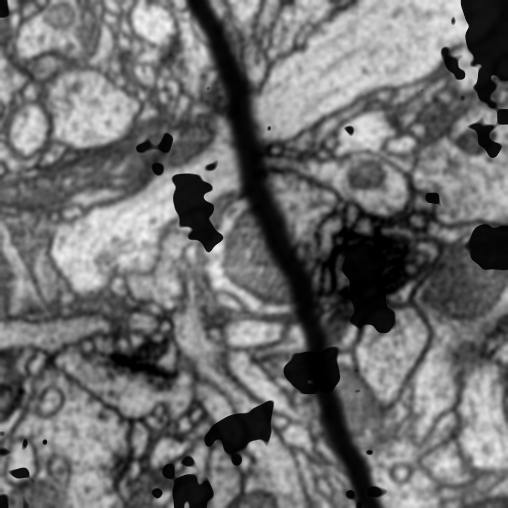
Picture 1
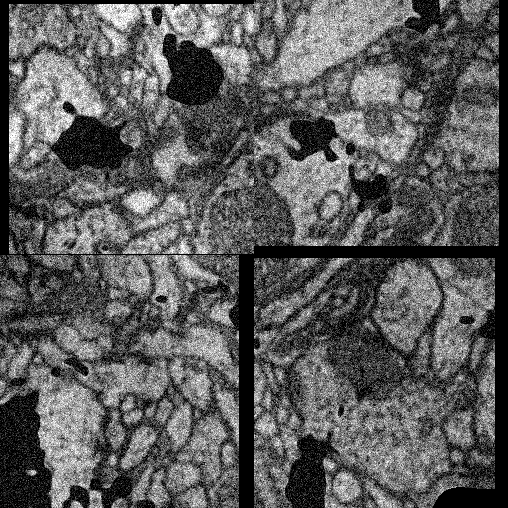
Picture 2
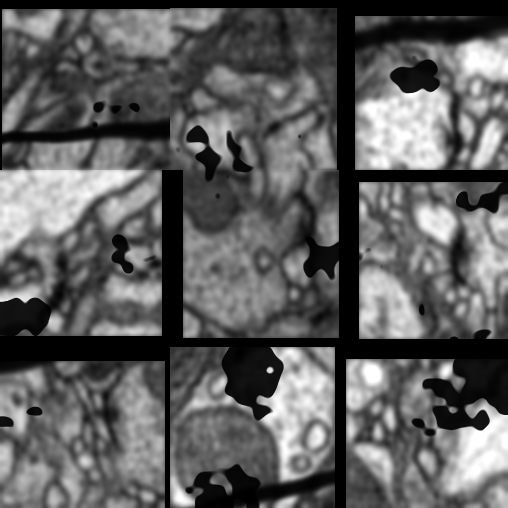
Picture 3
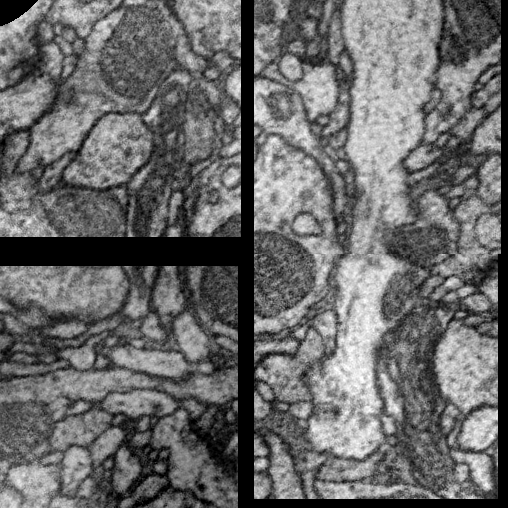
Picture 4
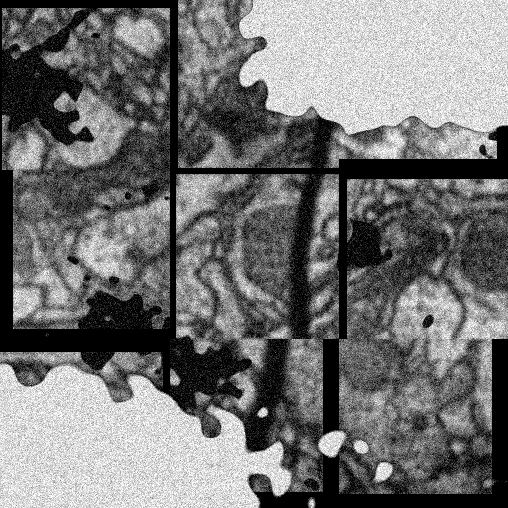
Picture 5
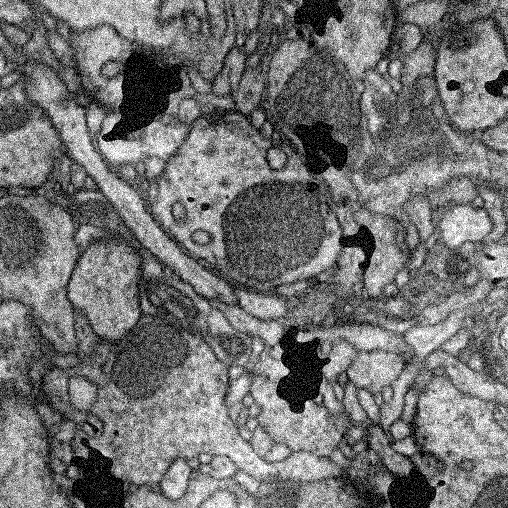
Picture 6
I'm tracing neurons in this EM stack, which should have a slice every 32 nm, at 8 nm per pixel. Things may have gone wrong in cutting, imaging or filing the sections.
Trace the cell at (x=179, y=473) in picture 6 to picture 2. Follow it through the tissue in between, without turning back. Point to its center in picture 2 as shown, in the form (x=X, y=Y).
(x=347, y=488)

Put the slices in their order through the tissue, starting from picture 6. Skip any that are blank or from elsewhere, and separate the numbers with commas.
6, 3, 2, 5, 4, 1

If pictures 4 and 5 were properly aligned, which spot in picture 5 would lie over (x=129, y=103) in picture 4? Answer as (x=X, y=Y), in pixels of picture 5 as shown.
(x=458, y=283)

